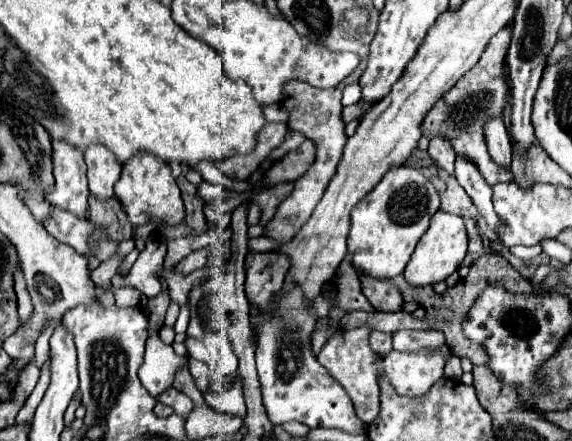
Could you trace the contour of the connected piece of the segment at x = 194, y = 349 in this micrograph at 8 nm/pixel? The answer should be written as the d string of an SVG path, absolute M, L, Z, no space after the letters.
M187 338L185 346L187 346L187 350L189 350L189 356L193 356L193 358L197 358L197 360L201 360L201 362L209 360L209 350L203 346L203 342L201 342L201 340Z

